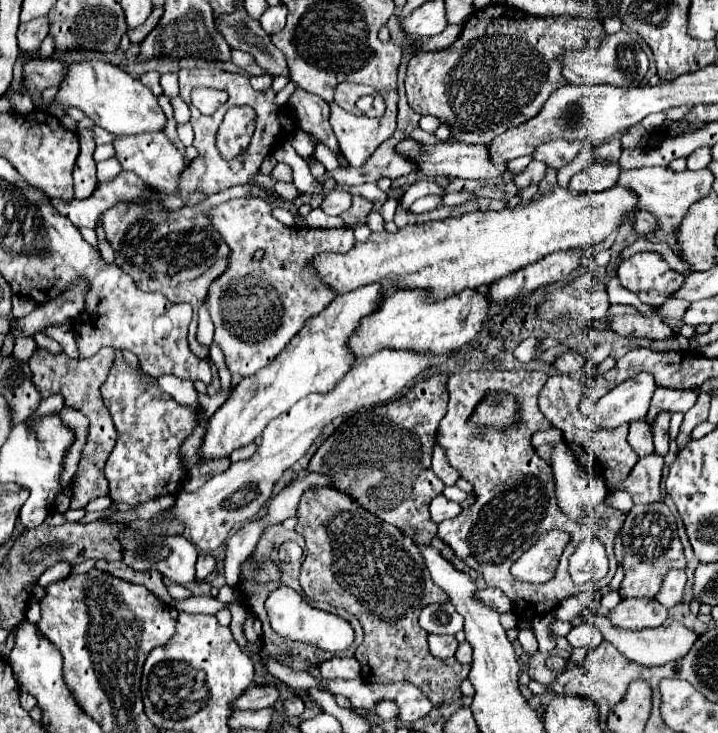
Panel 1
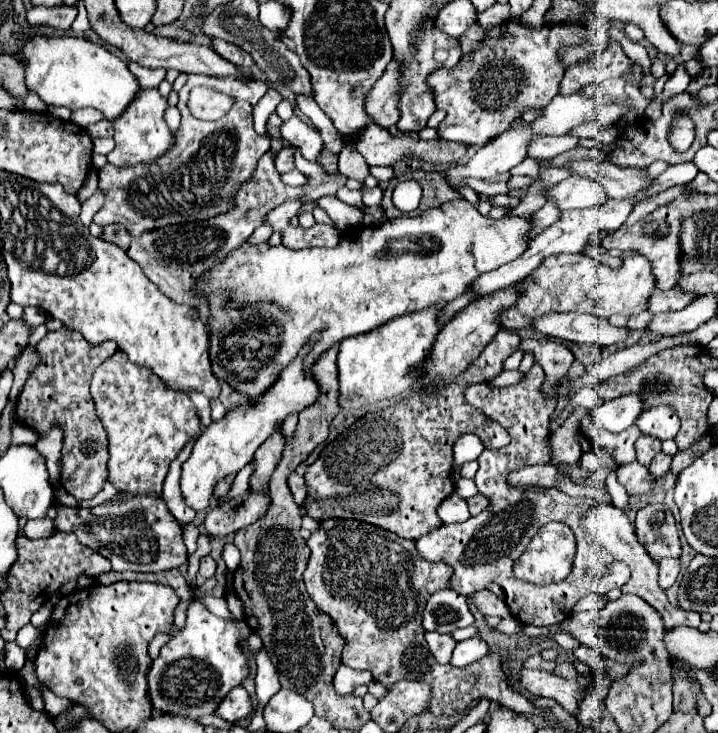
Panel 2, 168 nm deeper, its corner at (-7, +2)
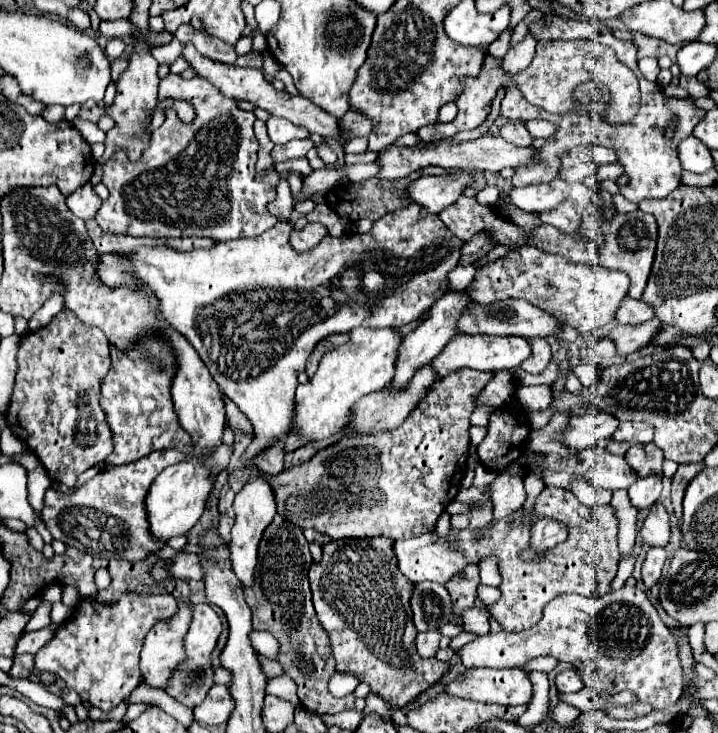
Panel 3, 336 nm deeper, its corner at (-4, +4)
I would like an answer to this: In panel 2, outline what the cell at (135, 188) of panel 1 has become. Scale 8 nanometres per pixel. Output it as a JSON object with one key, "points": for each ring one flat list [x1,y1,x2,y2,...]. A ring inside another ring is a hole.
{"points":[[187,74,187,82,179,92,181,128,175,134,175,148,153,164,137,164,131,168,119,168,107,164,99,170,99,190,105,194,105,204,93,216,93,222,107,226,119,222,127,226,133,236,147,230,157,230,169,224,183,224,193,220,205,220,227,212,231,196,251,178,257,160,267,152,267,138,257,136,253,130,253,106,268,90,260,80,219,80,213,76],[193,86,209,86,217,92,225,92,235,98,227,116,215,122,203,122,189,112,187,100]]}

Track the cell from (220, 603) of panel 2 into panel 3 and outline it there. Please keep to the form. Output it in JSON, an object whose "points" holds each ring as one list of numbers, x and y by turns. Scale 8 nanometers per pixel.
{"points":[[252,632,252,646,258,650,258,654,270,658,270,660,276,660,278,658,278,650,280,650,280,644,278,640,270,634,270,632]]}

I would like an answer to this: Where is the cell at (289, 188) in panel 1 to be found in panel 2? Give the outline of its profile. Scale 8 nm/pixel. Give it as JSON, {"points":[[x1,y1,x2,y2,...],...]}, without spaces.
{"points":[[291,170,291,172,287,172,287,174,281,174,281,180,283,180,285,184,289,184,289,186,303,186,303,184,307,182,307,178,305,178,299,170]]}

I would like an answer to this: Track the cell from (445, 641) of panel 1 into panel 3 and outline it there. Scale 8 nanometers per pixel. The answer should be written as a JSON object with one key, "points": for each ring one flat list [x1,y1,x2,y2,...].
{"points":[[420,632,416,636,416,646,418,646,418,654,422,658,434,658,436,650,438,650,438,642,440,642,440,632]]}

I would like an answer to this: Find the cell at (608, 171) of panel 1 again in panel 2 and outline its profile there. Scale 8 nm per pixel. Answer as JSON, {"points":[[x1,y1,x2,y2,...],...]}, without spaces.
{"points":[[571,176,547,190,547,198,553,198,561,210,591,208,607,202,603,186,585,176]]}

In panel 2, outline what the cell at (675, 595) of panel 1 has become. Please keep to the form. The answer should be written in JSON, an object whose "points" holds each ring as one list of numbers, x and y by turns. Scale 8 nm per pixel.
{"points":[[663,560,659,564,659,586,663,590,671,588,679,576,679,570,681,570,681,564,679,560]]}

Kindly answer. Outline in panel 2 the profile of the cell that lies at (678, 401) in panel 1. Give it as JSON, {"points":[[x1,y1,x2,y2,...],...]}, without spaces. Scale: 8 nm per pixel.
{"points":[[665,404,645,410,635,424,643,434,655,436,659,440,673,438,675,432,679,432,679,416,675,410,667,408]]}

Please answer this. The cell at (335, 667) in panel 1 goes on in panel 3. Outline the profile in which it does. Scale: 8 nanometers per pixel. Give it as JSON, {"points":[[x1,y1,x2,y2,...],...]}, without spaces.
{"points":[[336,672,336,674,330,678,328,689,332,696,340,698,352,694,358,684,359,680,354,678,352,674,340,674,340,672]]}

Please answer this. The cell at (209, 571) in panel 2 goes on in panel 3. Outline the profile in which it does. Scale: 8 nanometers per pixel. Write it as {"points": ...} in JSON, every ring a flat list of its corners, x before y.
{"points":[[180,552,170,560,170,564,172,564,170,572,176,578,184,578,184,580,202,580,204,578,202,568,200,568,200,560,196,554]]}

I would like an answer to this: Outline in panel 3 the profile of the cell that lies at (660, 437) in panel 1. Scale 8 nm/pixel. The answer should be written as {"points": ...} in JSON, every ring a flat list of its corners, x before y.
{"points":[[660,476,640,478,640,480,634,482,632,488,628,490,630,504,632,504,638,512,648,510,648,508,660,498,660,490,662,490,662,480,660,480]]}

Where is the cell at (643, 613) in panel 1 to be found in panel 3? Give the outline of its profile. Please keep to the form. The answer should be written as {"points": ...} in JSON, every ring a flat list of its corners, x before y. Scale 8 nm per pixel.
{"points":[[624,586,616,592,596,596,596,598,586,598,580,594,560,594,544,606,544,616,542,620,518,634,506,634,506,632,496,632,496,634,486,634,480,636,466,646,462,646,460,654,460,664,466,668,514,668,514,666,524,666,528,660,538,658,538,656,554,656,560,662,570,664,576,668,586,684,596,690,600,696,612,696,620,690,632,690,642,704,652,704,656,710,666,708,672,700,678,702,682,696,682,666,678,658,678,640,674,634,664,626,660,620,654,604,648,600,646,592,642,592,636,586]]}

